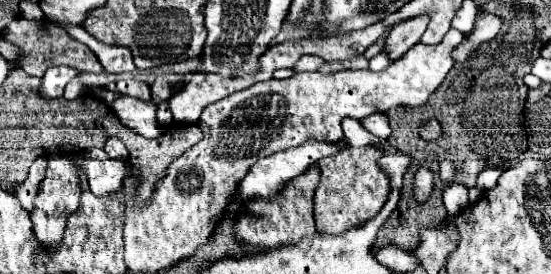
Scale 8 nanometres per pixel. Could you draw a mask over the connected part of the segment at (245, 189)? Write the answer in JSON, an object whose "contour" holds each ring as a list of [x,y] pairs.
{"contour":[[[305,142],[305,146],[301,148],[293,148],[293,150],[285,150],[285,152],[277,152],[273,156],[267,156],[263,160],[259,160],[257,164],[251,166],[249,174],[243,178],[241,186],[239,186],[239,194],[241,194],[241,200],[247,202],[251,200],[253,196],[255,198],[263,198],[263,200],[269,200],[273,196],[277,196],[279,190],[283,190],[285,182],[293,180],[295,176],[301,176],[311,164],[319,162],[321,158],[337,154],[341,148],[333,144],[321,144],[321,142]]]}

